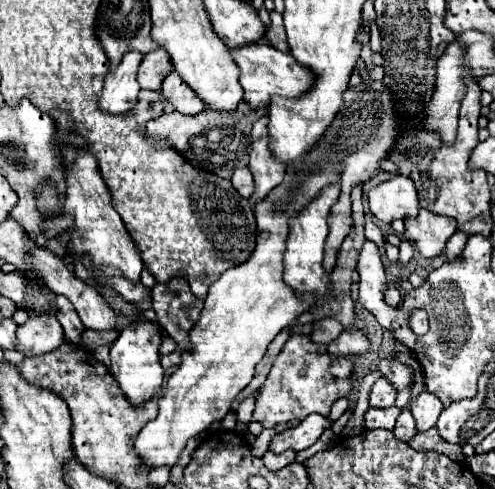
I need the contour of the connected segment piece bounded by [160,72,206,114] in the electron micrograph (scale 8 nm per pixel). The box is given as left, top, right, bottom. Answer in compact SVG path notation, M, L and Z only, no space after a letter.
M176 72L164 78L160 92L174 106L174 110L182 114L200 114L206 108L206 104L188 88L188 84Z

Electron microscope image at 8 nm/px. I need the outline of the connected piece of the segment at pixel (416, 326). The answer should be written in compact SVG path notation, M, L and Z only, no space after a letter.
M414 310L410 316L410 328L416 334L422 334L422 330L428 330L428 316L424 310Z

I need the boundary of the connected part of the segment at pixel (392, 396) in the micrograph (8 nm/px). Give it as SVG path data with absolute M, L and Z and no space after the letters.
M380 380L372 386L370 406L392 406L396 400L396 388L388 380Z

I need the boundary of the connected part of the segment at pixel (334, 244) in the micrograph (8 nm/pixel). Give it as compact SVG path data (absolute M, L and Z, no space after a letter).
M364 76L360 86L344 92L344 104L332 122L332 130L328 130L304 158L286 170L280 186L276 186L262 202L256 204L258 242L252 256L244 264L224 272L210 286L200 318L188 336L190 348L176 348L182 362L166 382L164 396L158 400L158 416L140 430L134 442L134 450L142 460L142 470L156 470L162 466L174 468L188 440L208 430L214 422L220 422L230 412L232 400L252 380L254 366L262 360L274 336L304 312L304 302L300 302L292 294L292 288L288 288L282 280L282 254L284 240L288 236L288 218L306 206L308 198L314 198L324 186L338 182L340 174L342 194L328 220L330 234L324 256L324 266L330 272L336 264L336 252L352 228L352 186L378 174L382 170L378 160L386 158L396 142L400 128L392 108L394 102L382 82Z

